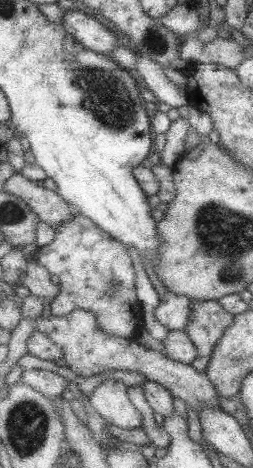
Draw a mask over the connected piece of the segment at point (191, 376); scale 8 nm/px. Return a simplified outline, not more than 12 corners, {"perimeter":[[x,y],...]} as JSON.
{"perimeter":[[83,308],[38,316],[77,377],[134,371],[191,406],[221,410],[204,372],[106,334]]}

